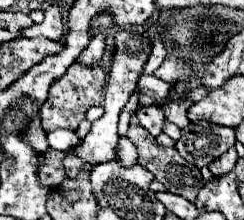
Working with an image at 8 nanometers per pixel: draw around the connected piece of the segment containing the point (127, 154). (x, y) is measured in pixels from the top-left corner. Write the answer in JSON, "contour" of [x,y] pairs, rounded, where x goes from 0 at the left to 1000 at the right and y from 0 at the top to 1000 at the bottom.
{"contour":[[[496,623],[488,632],[488,686],[471,686],[471,723],[488,723],[488,741],[504,741],[504,759],[537,759],[537,750],[561,750],[561,714],[570,705],[561,705],[537,632]]]}

